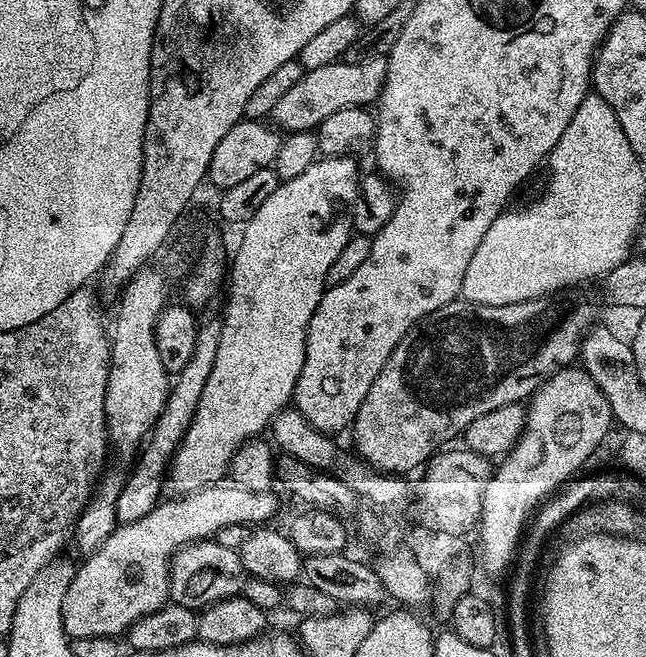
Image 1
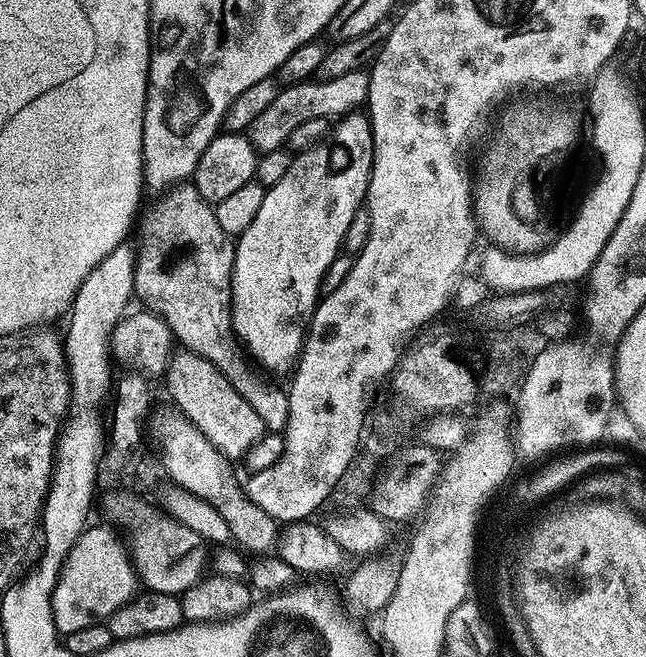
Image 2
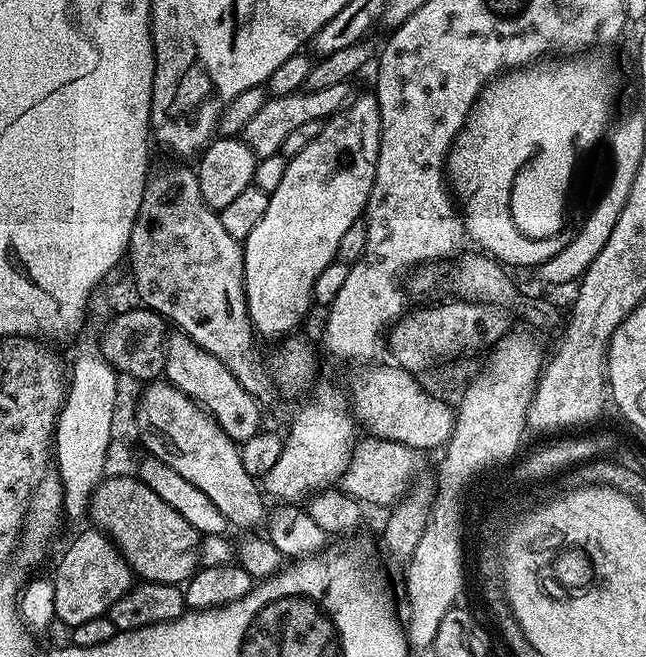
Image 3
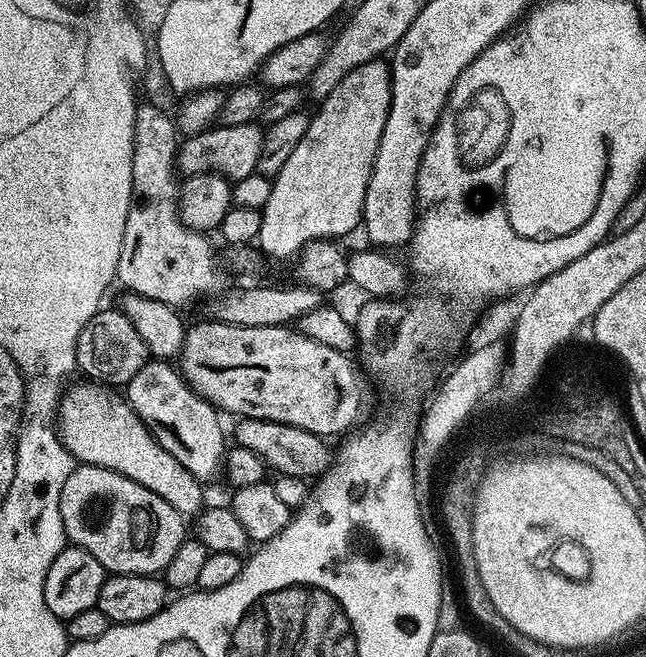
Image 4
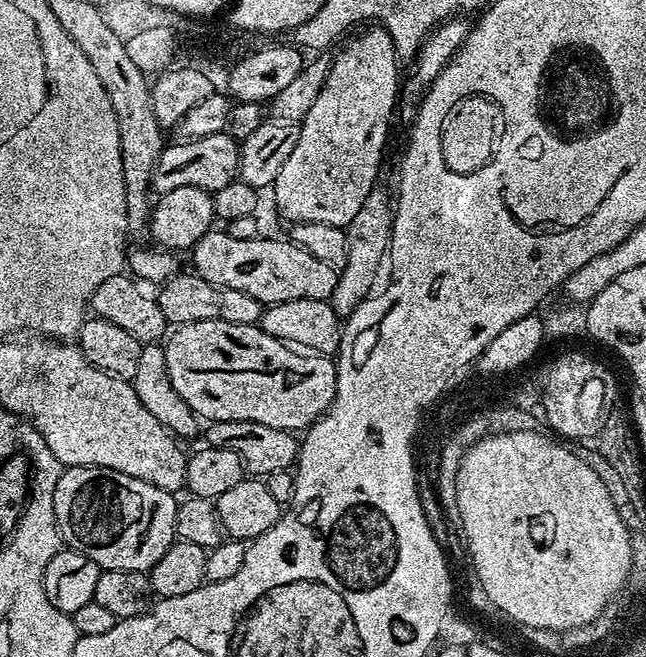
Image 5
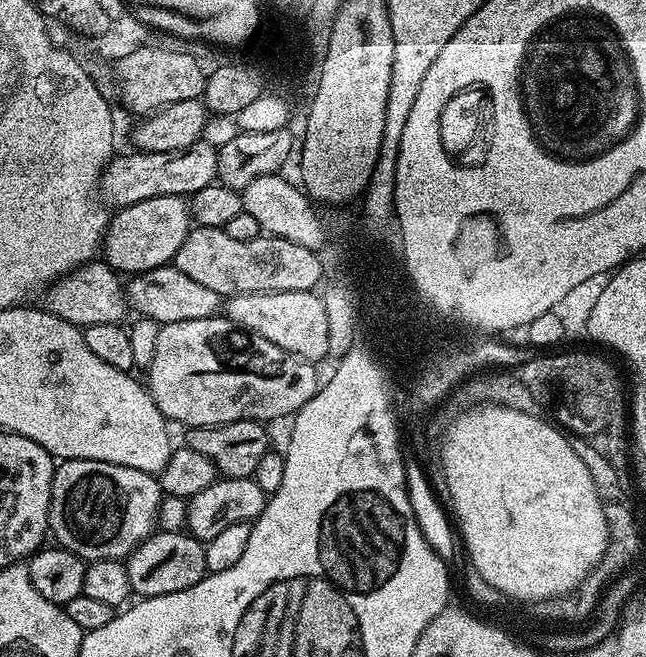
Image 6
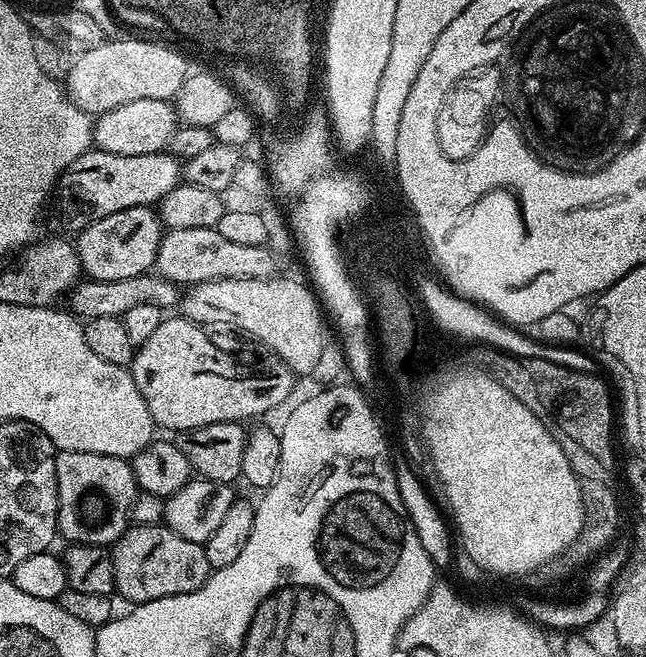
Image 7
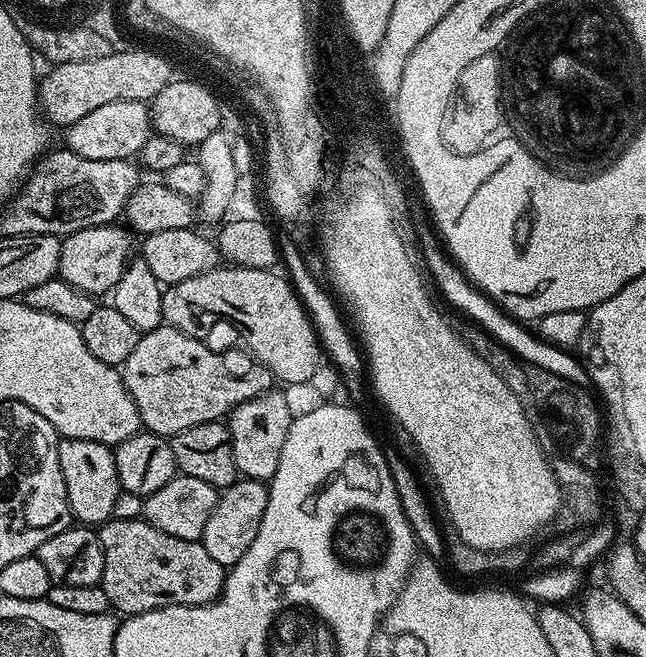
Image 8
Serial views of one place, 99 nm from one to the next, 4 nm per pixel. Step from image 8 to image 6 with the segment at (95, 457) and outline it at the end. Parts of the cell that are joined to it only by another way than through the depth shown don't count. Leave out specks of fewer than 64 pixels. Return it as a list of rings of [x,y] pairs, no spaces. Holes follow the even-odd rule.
[[[60,460],[52,475],[52,505],[48,515],[55,543],[68,552],[78,554],[86,562],[93,560],[124,560],[132,555],[146,537],[157,531],[158,510],[162,493],[159,479],[153,473],[118,466],[114,462],[93,460]]]

